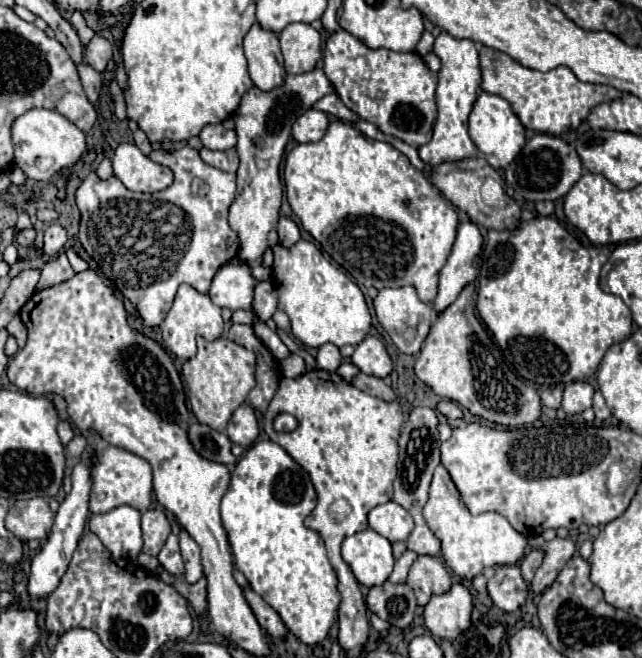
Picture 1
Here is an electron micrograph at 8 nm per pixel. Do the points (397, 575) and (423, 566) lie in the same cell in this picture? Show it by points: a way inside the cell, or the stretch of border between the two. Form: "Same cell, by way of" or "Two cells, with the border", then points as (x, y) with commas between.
Two cells, with the border (406, 582), (409, 570), (411, 569), (411, 566), (414, 564), (414, 561), (416, 561), (416, 559), (418, 559), (419, 556)

